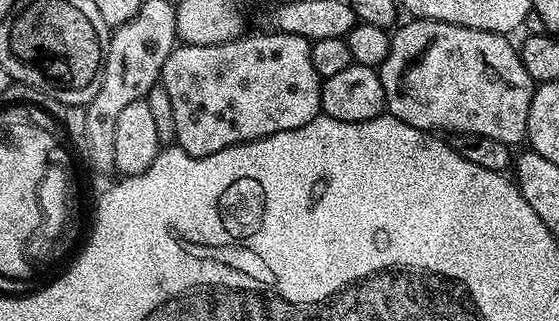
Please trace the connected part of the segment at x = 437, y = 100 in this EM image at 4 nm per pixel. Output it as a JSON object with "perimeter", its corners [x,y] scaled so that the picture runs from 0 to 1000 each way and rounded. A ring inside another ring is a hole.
{"perimeter":[[[748,59],[717,69],[699,100],[698,165],[676,212],[692,355],[741,402],[775,414],[862,414],[911,452],[936,449],[945,417],[948,315],[955,262],[934,202],[925,137],[907,109],[805,78],[798,65]]]}

